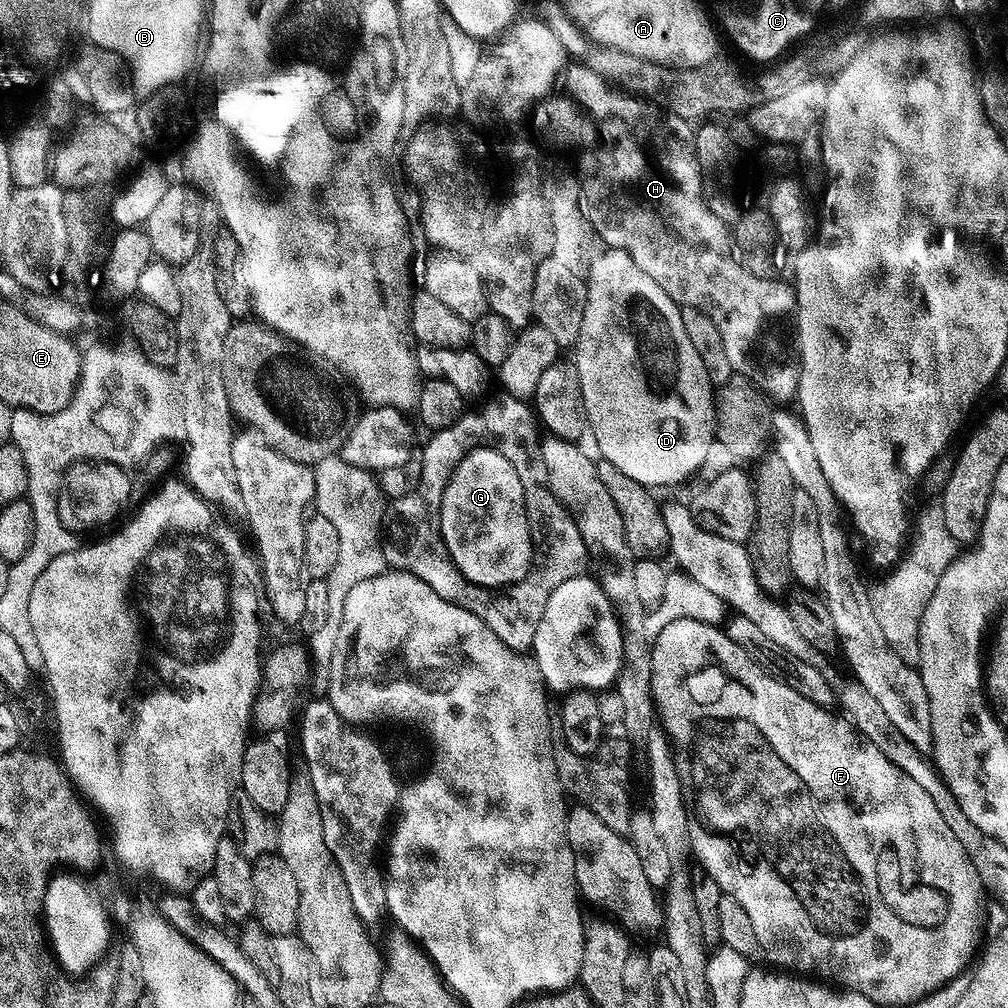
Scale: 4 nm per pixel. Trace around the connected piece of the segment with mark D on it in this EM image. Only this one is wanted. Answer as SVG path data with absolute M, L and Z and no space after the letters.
M604 250L595 259L594 265L590 268L586 277L586 306L582 314L582 326L574 345L574 363L578 382L582 390L582 402L584 403L584 418L587 431L592 432L592 440L596 443L599 459L610 462L610 466L618 466L626 478L634 478L634 482L643 484L649 490L664 488L667 484L680 484L683 480L688 480L704 463L708 460L708 451L714 445L714 433L716 430L716 401L714 399L713 385L708 382L706 368L702 366L702 358L698 358L698 350L686 338L686 330L682 326L681 307L674 303L670 294L654 282L647 274L642 274L639 266L634 266L634 262L624 252L619 250Z

